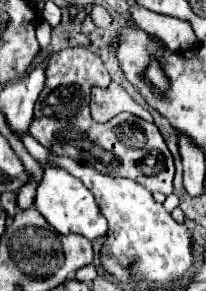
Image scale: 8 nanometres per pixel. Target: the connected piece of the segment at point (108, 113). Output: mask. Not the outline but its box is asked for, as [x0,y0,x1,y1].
[90,83,153,123]

